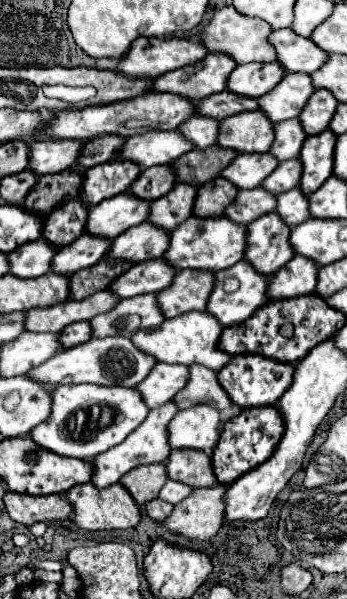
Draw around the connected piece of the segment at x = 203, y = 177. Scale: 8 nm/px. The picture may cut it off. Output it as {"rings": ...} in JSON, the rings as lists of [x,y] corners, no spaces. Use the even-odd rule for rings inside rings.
{"rings":[[[217,144],[205,150],[191,150],[177,158],[173,162],[173,168],[177,172],[177,182],[187,182],[201,186],[213,178],[217,178],[231,160],[235,160],[237,152],[231,152],[231,148],[219,148]]]}

